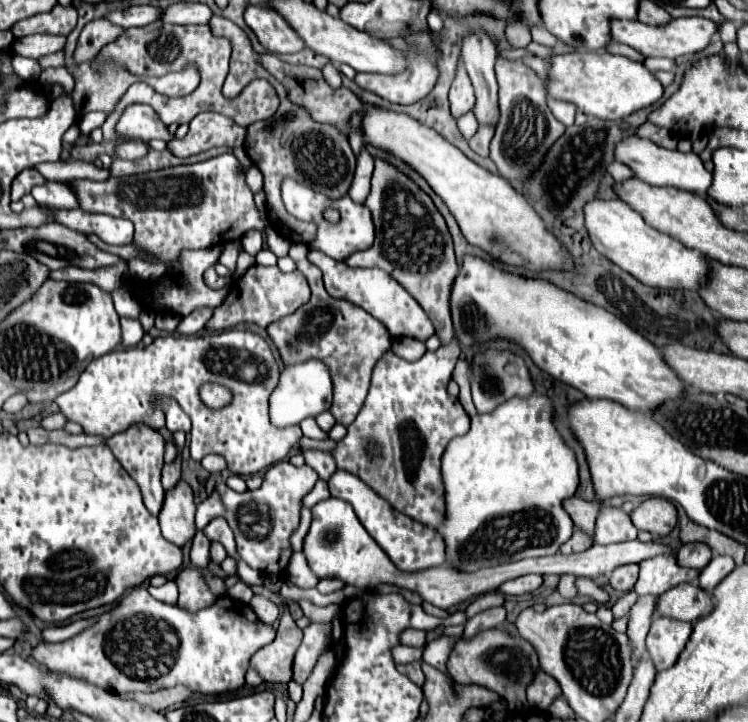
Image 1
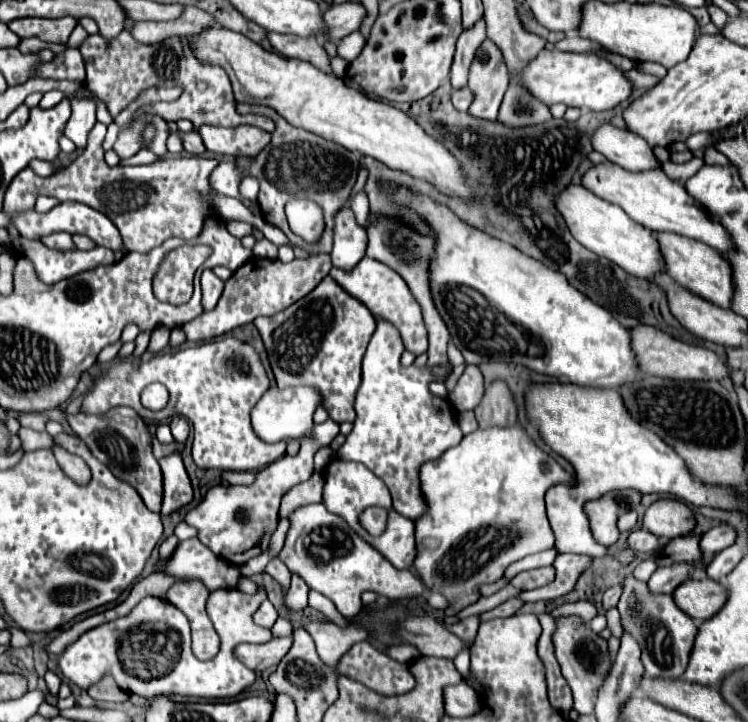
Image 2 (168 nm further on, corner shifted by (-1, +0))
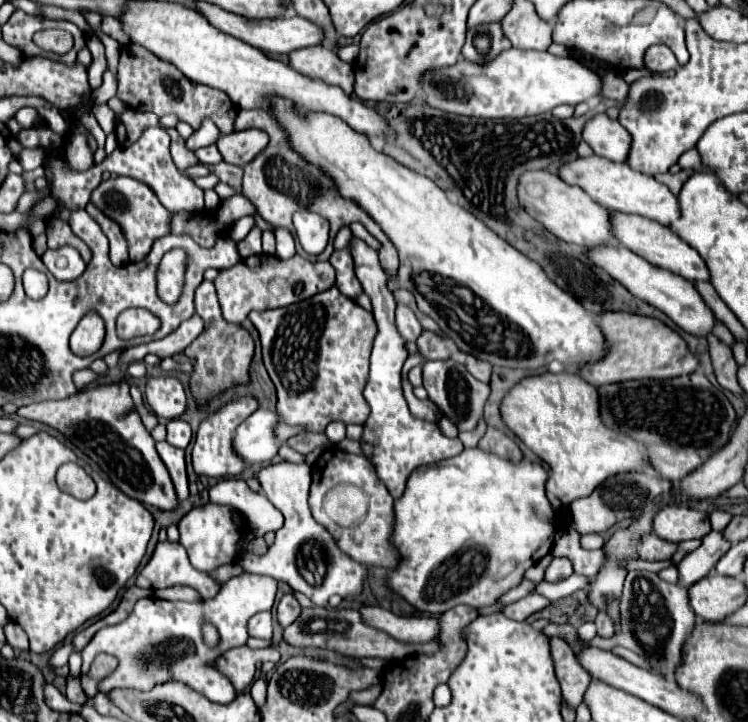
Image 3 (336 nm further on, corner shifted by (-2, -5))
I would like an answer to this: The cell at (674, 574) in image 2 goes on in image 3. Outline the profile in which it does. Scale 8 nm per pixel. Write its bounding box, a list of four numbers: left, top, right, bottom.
[677,531,731,587]

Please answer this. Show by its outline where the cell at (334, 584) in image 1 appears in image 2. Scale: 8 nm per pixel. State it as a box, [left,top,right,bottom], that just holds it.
[308,590,348,628]

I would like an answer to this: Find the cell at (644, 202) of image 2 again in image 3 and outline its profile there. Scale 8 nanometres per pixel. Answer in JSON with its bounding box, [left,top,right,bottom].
[557,155,679,225]

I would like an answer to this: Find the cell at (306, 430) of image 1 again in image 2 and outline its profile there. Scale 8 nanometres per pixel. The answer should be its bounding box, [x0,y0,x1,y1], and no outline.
[186,419,340,566]

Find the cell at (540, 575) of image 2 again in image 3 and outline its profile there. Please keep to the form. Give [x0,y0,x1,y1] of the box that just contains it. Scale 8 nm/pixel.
[545,557,573,583]

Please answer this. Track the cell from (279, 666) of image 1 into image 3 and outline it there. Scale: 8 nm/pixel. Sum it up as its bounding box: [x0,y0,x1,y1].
[211,645,281,691]

